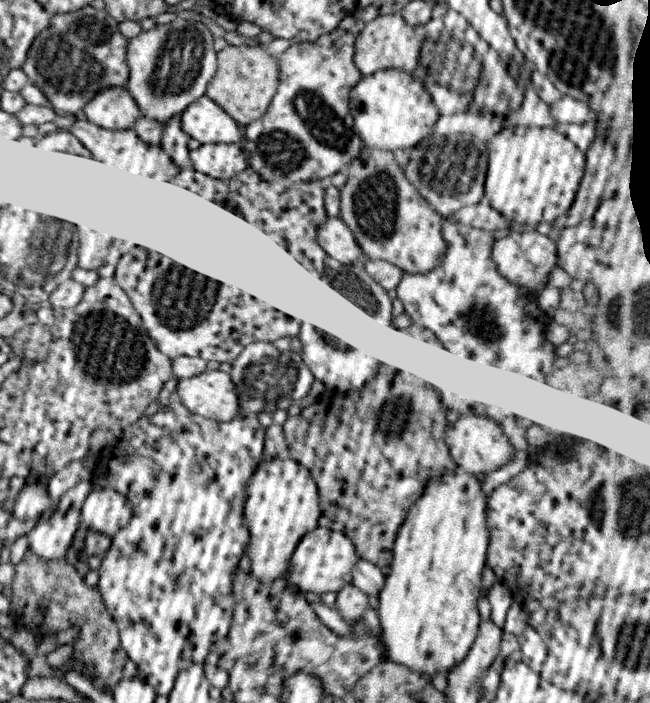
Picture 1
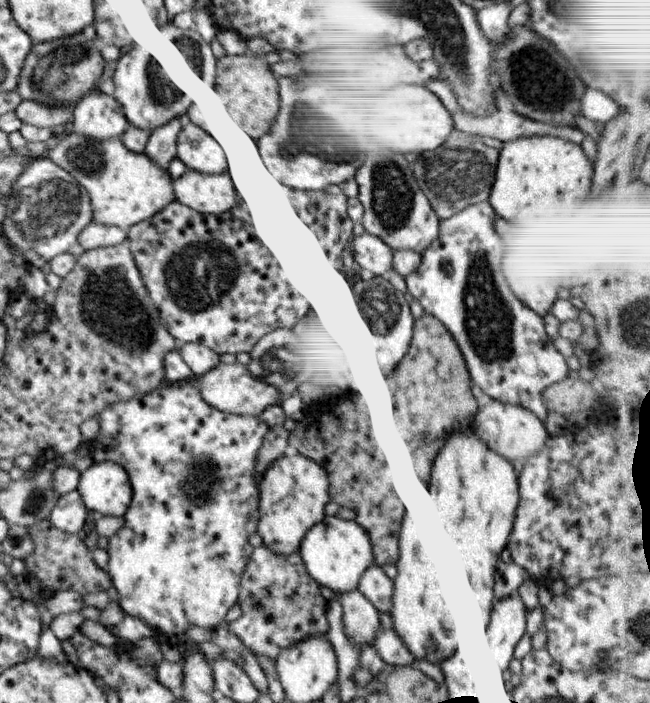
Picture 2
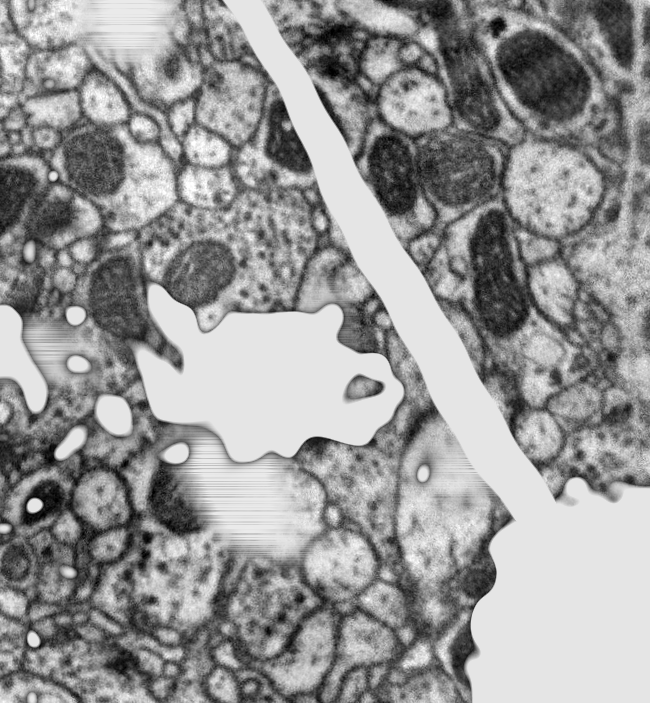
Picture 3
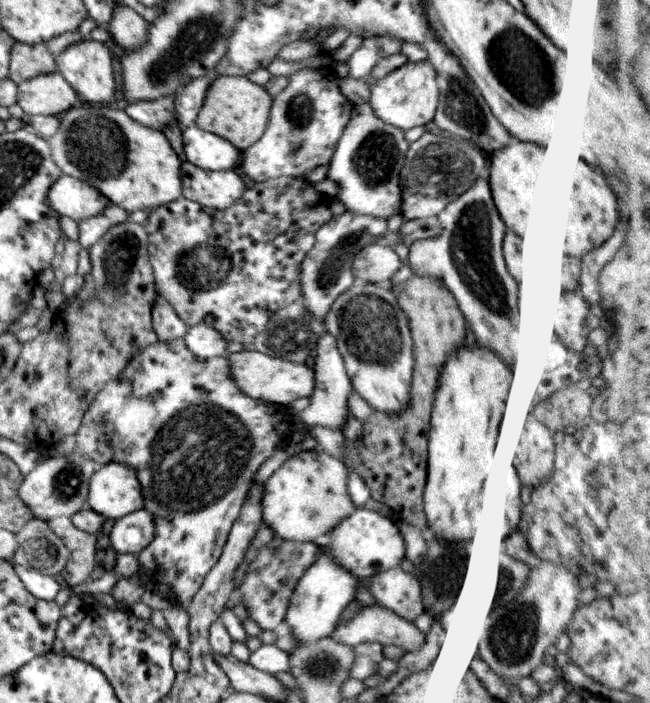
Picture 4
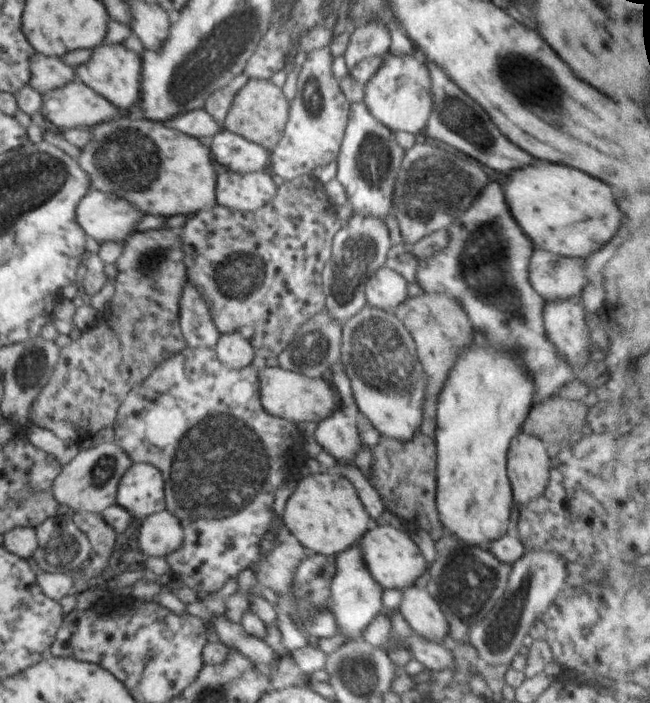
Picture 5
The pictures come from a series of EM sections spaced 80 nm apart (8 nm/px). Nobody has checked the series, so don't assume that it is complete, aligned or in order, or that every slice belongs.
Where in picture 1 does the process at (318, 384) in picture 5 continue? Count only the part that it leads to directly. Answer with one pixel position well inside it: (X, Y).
(212, 395)

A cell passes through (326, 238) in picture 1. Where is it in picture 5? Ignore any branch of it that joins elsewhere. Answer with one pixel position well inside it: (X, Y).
(386, 290)

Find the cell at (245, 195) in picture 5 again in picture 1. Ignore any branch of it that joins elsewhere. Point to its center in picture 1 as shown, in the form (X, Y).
(220, 162)

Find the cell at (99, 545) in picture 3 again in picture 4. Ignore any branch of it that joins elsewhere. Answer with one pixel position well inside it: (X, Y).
(132, 534)

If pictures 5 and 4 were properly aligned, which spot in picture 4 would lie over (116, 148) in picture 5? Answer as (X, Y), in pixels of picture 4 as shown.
(91, 136)

